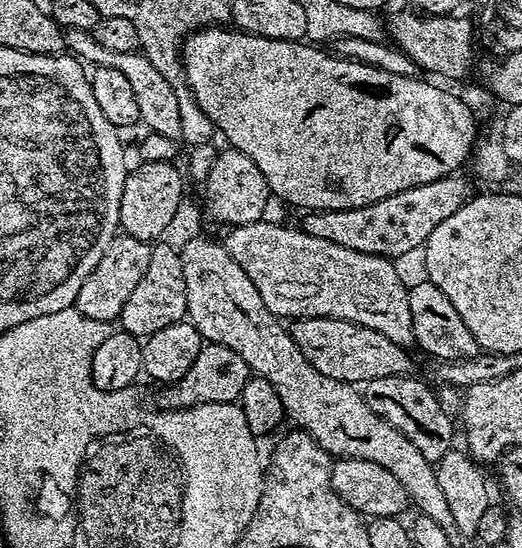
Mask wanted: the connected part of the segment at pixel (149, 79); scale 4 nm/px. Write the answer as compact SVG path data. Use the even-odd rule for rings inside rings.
M65 30L64 44L67 53L72 57L80 59L81 63L95 68L114 68L117 72L122 72L126 80L134 87L134 96L138 96L138 112L140 113L140 122L146 126L149 131L158 133L161 136L168 136L172 139L179 139L182 132L182 116L178 108L177 89L173 83L154 64L150 64L148 57L143 52L131 50L130 52L110 52L94 40L92 33L86 30Z

